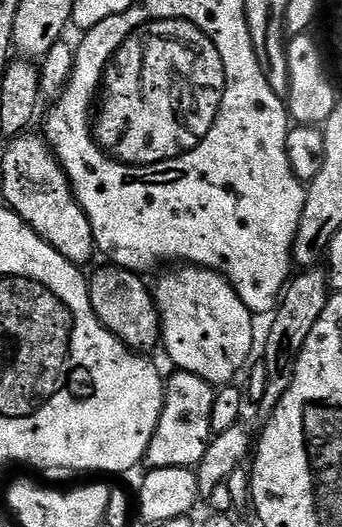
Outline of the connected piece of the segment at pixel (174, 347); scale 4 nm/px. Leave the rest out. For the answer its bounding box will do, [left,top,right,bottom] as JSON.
[152,266,255,386]

